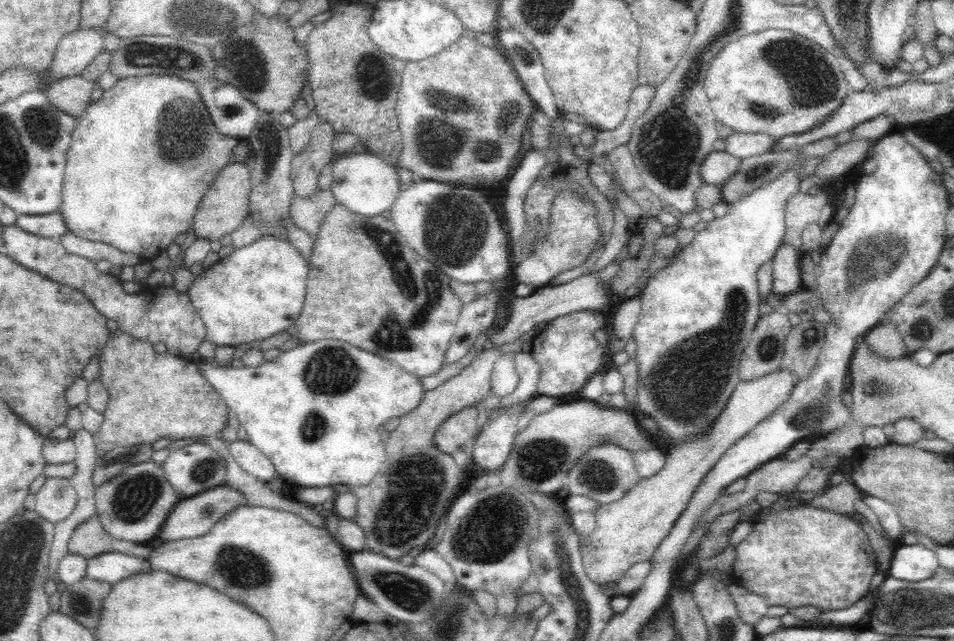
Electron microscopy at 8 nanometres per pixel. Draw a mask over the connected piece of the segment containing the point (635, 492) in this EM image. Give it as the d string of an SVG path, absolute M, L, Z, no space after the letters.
M778 368L749 381L740 379L726 406L704 436L670 447L661 472L641 479L621 500L596 509L594 532L579 535L581 558L588 578L598 586L616 582L632 564L649 560L676 519L686 510L702 479L726 451L788 400L794 386L794 375L790 369Z

